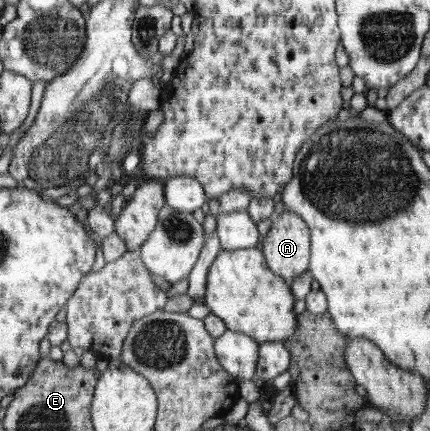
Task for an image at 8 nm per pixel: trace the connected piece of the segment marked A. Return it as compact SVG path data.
M285 209L259 247L270 269L288 284L310 269L311 232L306 220Z

